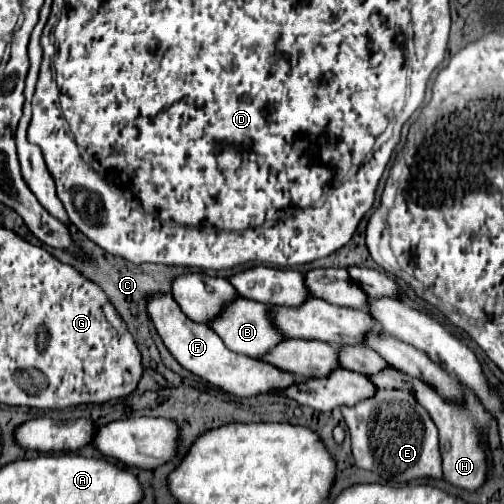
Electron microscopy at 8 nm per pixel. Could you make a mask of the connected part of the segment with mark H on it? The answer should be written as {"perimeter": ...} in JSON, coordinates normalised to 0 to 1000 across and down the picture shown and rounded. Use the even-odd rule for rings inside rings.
{"perimeter":[[[772,728],[748,744],[736,748],[736,756],[748,768],[768,768],[768,772],[784,772],[784,776],[815,776],[823,784],[823,792],[831,792],[831,800],[839,800],[839,808],[847,812],[847,819],[855,823],[859,839],[871,851],[871,895],[875,895],[875,911],[879,911],[879,950],[911,970],[923,974],[946,974],[958,954],[962,954],[962,903],[950,879],[950,863],[962,855],[962,839],[970,835],[970,819],[950,804],[950,796],[927,780],[923,784],[923,804],[919,808],[903,808],[903,804],[887,804],[847,760],[819,752],[812,744],[804,744],[800,736],[788,736],[784,728]]]}

